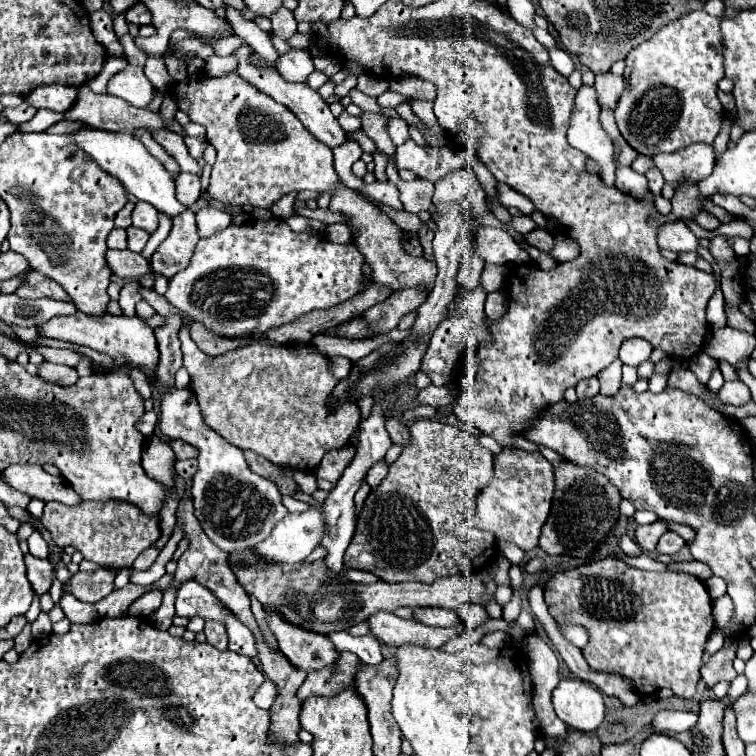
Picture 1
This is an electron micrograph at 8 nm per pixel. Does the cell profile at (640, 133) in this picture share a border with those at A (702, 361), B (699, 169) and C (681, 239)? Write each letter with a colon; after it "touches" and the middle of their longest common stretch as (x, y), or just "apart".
A: apart
B: touches (682, 147)
C: apart

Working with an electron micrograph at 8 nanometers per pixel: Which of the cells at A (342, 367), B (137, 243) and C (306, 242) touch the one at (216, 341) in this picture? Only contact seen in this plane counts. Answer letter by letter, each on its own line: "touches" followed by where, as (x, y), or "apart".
A: apart
B: apart
C: touches (211, 330)

